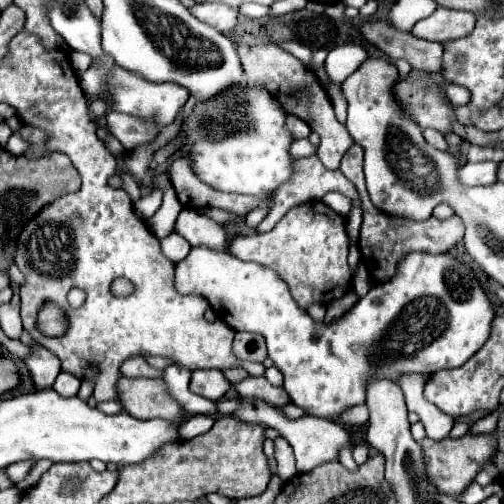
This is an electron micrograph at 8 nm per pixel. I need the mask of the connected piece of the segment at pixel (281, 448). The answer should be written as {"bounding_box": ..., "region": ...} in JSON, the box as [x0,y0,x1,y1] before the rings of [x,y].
{"bounding_box":[275,437,297,483],"region":[[[277,437],[277,439],[275,439],[275,459],[277,459],[279,477],[287,483],[297,471],[295,471],[293,449],[291,449],[291,445],[289,445],[283,437]]]}

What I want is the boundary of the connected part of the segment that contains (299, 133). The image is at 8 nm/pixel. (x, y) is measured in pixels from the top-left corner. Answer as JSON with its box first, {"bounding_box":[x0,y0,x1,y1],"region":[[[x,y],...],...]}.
{"bounding_box":[287,115,311,139],"region":[[[287,115],[287,129],[291,131],[291,135],[295,137],[295,139],[301,139],[301,137],[307,137],[309,133],[311,133],[311,129],[309,129],[309,125],[305,123],[305,121],[301,121],[299,117],[295,117],[295,115]]]}

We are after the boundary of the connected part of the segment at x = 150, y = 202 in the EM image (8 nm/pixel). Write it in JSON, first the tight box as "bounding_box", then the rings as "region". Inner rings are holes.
{"bounding_box":[133,187,163,221],"region":[[[155,187],[155,189],[151,189],[149,195],[141,197],[141,199],[133,205],[133,209],[135,209],[135,213],[139,215],[139,219],[147,221],[147,219],[153,217],[153,213],[161,207],[161,199],[163,199],[163,193]]]}

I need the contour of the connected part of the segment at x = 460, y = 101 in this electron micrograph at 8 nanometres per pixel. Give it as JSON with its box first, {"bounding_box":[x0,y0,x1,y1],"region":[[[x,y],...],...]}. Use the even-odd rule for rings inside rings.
{"bounding_box":[445,85,471,106],"region":[[[445,85],[445,95],[447,99],[455,106],[467,105],[471,94],[461,85]]]}

